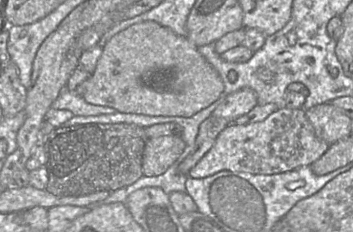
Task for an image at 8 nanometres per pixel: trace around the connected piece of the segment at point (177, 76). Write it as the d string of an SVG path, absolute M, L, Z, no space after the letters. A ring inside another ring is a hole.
M144 21L120 31L103 45L102 54L95 71L86 81L86 91L82 97L90 104L111 107L120 113L192 117L215 102L223 90L224 84L217 70L187 37L180 36L155 21ZM161 72L168 72L171 76L171 82L167 88L158 89L146 83L148 74Z

